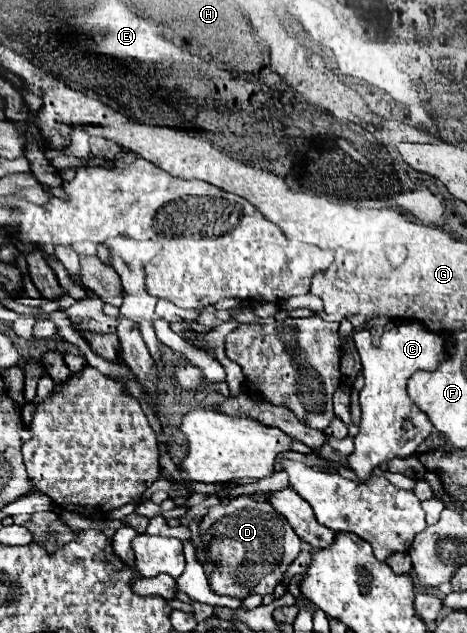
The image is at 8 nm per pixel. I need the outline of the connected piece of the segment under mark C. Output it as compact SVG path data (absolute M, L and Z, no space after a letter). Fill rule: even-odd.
M408 322L408 324L396 324L388 328L382 334L380 346L374 346L370 342L370 332L366 328L354 332L356 350L362 360L362 374L364 374L364 390L360 392L360 406L362 406L362 422L360 432L354 438L354 452L348 456L350 468L358 474L360 482L368 480L372 470L378 468L384 462L390 462L392 458L408 458L416 452L418 444L422 444L430 432L432 422L426 418L426 414L410 402L406 392L408 378L418 370L436 370L442 352L444 352L444 340L440 334L430 332L420 322ZM410 420L414 424L412 430L404 430L404 422Z

